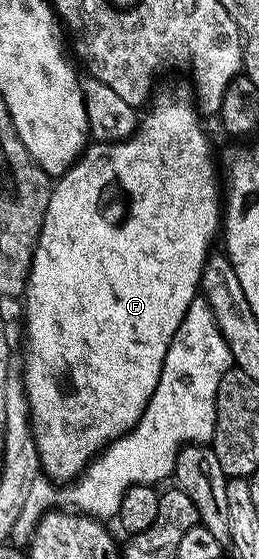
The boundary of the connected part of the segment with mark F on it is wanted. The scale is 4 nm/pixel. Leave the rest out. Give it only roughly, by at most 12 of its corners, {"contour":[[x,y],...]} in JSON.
{"contour":[[158,95],[57,175],[26,399],[66,484],[138,423],[220,234]]}

